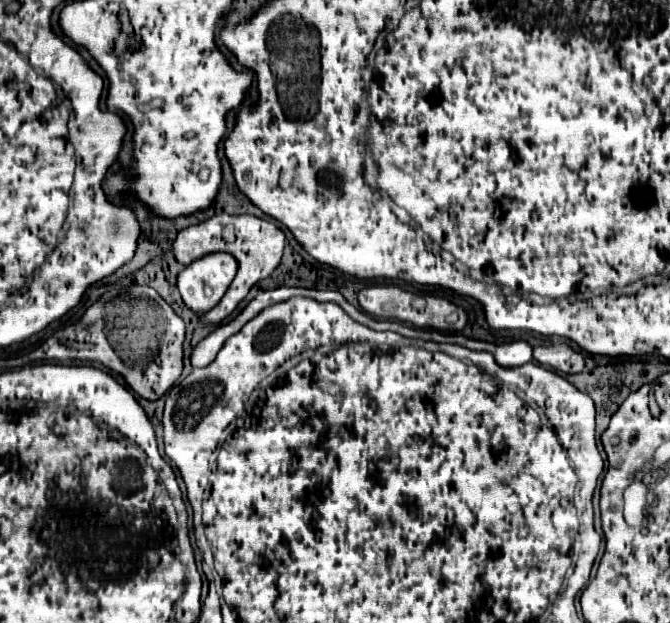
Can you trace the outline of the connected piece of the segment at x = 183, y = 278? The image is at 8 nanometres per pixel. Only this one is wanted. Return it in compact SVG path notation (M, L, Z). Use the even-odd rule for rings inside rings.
M227 252L207 254L179 274L177 288L183 302L195 312L211 310L225 296L237 274L237 260Z

